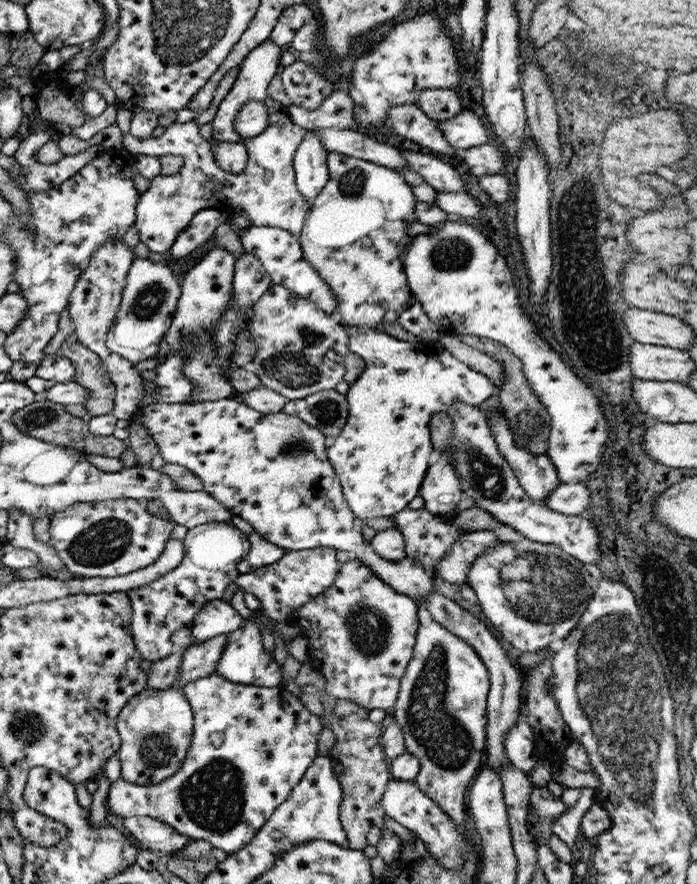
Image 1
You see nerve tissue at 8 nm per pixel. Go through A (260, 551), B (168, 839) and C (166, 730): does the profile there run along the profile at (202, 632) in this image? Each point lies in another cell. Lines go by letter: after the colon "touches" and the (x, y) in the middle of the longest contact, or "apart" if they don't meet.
A: apart
B: apart
C: apart

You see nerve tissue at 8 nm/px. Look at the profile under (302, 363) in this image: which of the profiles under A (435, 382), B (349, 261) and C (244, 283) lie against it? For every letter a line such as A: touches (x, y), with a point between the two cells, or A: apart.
A: touches (348, 335)
B: touches (338, 320)
C: touches (263, 293)

